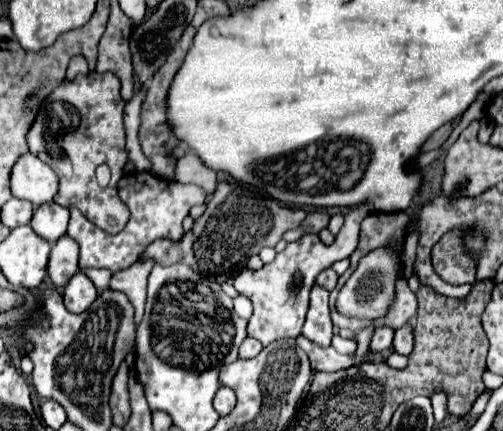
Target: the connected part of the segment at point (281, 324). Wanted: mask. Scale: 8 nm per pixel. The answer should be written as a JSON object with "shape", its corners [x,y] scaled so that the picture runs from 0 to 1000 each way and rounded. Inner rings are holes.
{"shape":[[[738,469],[714,473],[690,492],[686,524],[670,543],[666,561],[646,571],[630,543],[606,543],[598,557],[579,561],[563,585],[551,589],[551,599],[539,613],[527,613],[519,626],[495,626],[471,636],[467,668],[491,687],[503,701],[503,733],[491,752],[491,775],[499,784],[511,784],[523,803],[531,803],[543,789],[559,784],[590,784],[598,775],[598,756],[606,747],[606,729],[614,715],[614,677],[626,659],[626,640],[654,622],[662,608],[694,599],[698,585],[714,566],[714,520],[718,510],[738,497],[746,483]]]}

